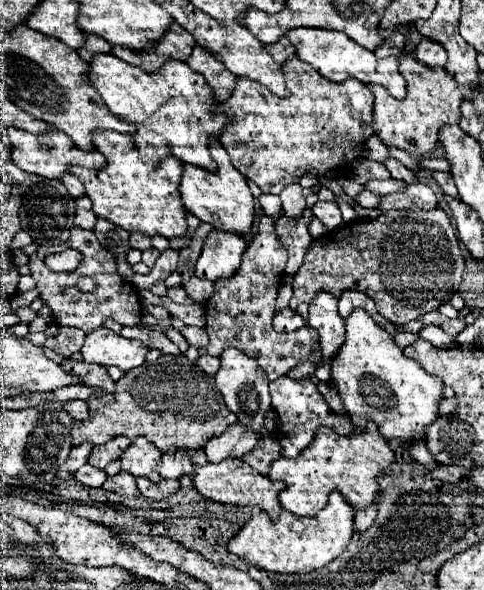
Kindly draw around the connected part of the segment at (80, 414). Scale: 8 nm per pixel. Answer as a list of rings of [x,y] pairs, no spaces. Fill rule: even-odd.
[[[66,401],[66,411],[70,411],[70,415],[78,421],[88,419],[88,403],[86,401]]]

